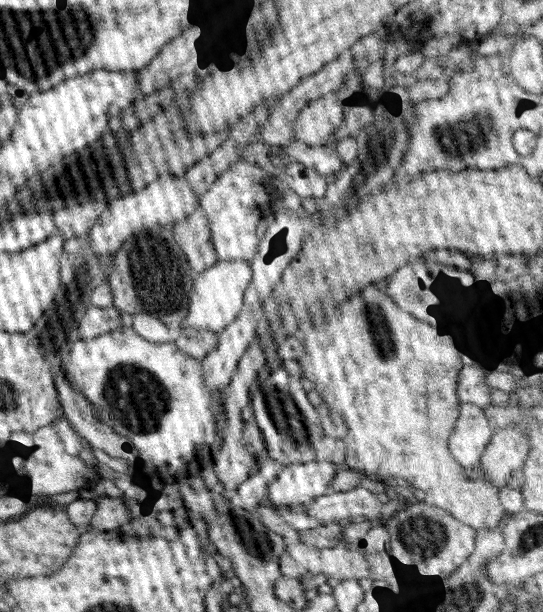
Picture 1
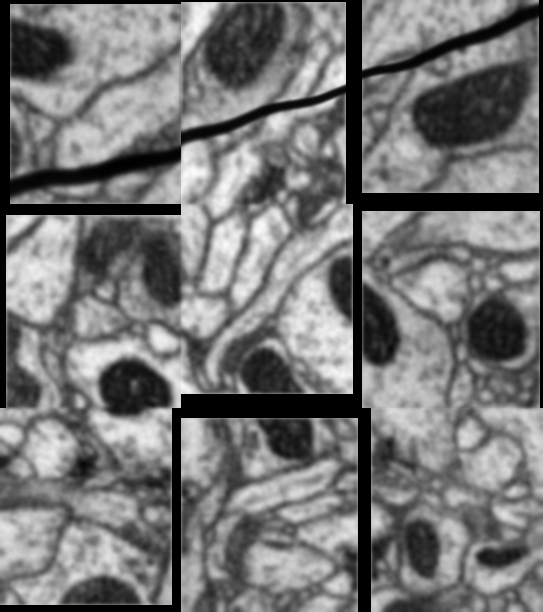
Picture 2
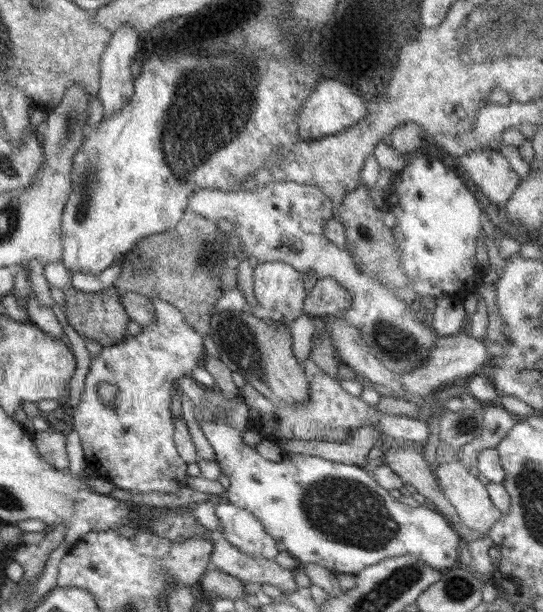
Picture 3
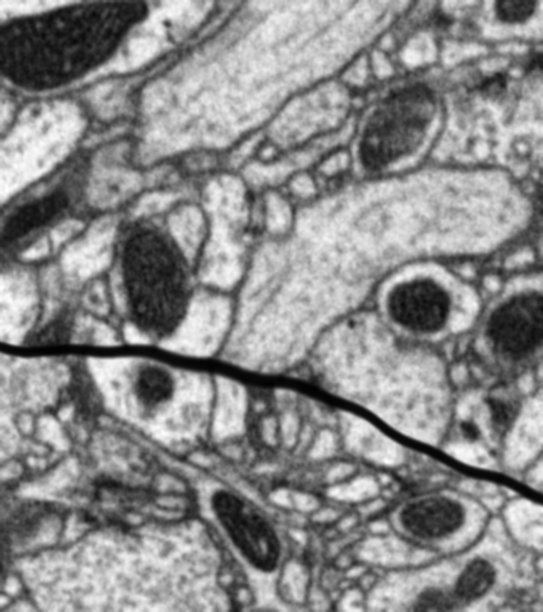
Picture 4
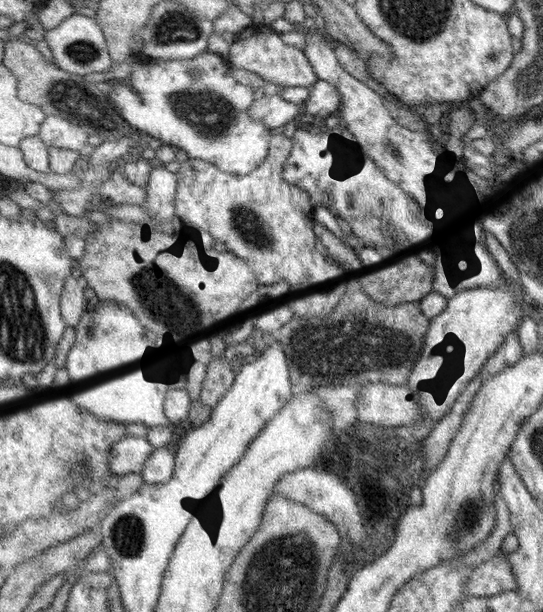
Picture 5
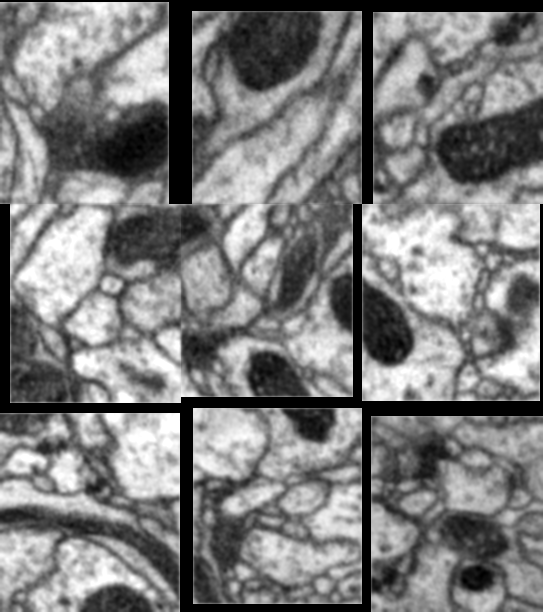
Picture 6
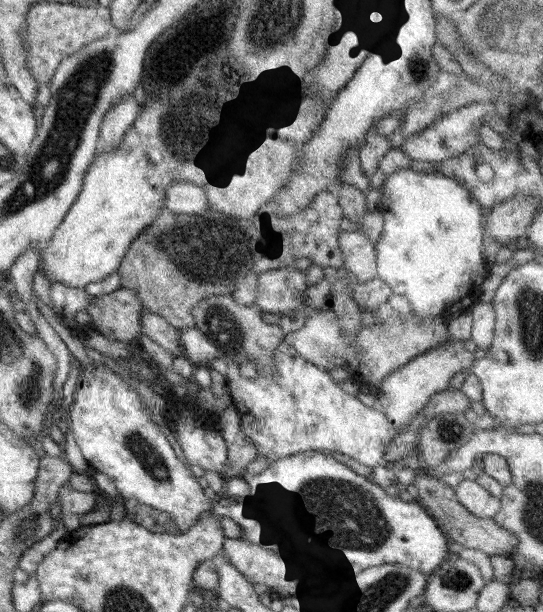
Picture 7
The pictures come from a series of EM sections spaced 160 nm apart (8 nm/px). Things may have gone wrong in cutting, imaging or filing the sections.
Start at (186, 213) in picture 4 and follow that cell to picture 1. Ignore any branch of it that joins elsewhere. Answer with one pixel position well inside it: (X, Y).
(194, 236)

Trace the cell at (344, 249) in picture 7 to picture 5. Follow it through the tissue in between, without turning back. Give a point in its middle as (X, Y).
(183, 293)

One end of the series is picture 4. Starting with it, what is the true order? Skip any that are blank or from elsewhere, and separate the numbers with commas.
4, 1, 2, 6, 5, 7, 3

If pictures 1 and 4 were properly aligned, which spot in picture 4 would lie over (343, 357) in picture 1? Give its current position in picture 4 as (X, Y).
(339, 372)

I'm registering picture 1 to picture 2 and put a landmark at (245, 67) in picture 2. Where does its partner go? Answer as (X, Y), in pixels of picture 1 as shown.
(259, 55)

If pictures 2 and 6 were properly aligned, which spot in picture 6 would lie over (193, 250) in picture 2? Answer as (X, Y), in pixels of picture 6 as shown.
(196, 265)

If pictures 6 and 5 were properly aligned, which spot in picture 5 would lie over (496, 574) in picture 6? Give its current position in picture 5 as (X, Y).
(49, 61)

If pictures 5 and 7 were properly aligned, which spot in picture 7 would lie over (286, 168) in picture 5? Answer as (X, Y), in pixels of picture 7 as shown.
(257, 456)

